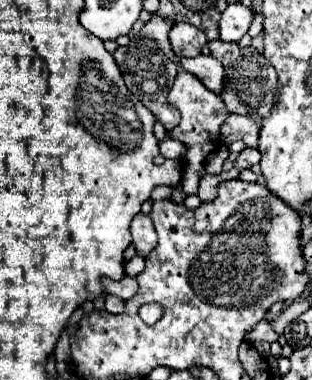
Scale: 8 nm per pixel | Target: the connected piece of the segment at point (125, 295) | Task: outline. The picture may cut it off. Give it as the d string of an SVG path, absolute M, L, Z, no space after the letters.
M129 275L123 277L121 281L109 281L109 279L105 279L103 285L107 287L107 293L117 295L123 301L129 301L137 293L137 279L129 277Z

